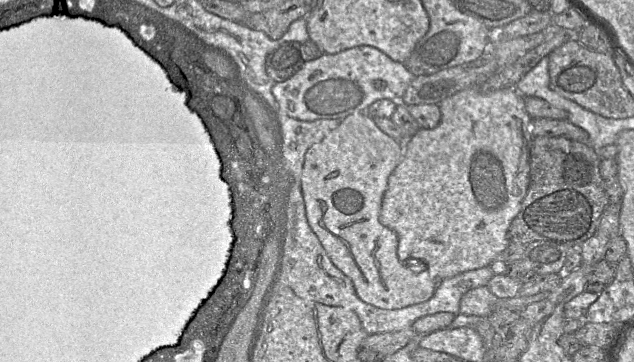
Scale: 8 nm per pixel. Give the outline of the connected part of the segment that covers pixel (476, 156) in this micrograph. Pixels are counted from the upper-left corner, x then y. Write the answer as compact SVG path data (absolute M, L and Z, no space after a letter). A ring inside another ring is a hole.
M476 83L447 97L438 105L441 112L439 124L433 129L420 128L414 136L403 143L403 157L388 178L387 188L382 199L379 222L396 232L398 236L398 260L407 269L415 274L428 270L432 278L442 281L466 271L490 266L495 259L502 258L503 251L510 243L510 225L520 211L521 203L530 184L530 145L533 136L530 133L532 119L526 112L524 96L514 87L483 94L480 91L480 84Z

